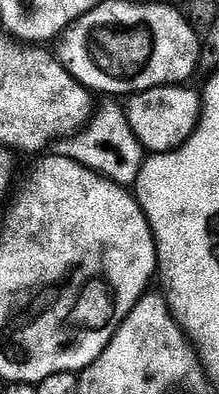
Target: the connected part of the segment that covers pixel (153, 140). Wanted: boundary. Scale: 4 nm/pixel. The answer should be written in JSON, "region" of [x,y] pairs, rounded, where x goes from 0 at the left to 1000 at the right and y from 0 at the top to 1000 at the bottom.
{"region":[[[753,216],[584,246],[571,264],[584,310],[676,388],[808,383],[900,327],[918,299],[918,244],[904,231],[858,223],[849,216]]]}

